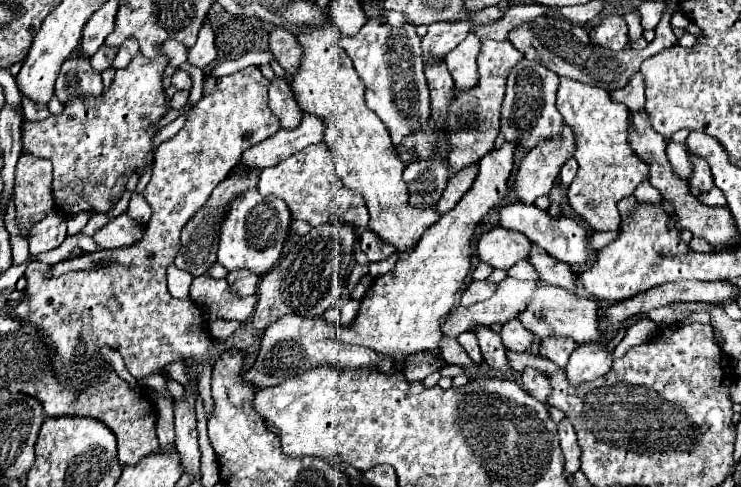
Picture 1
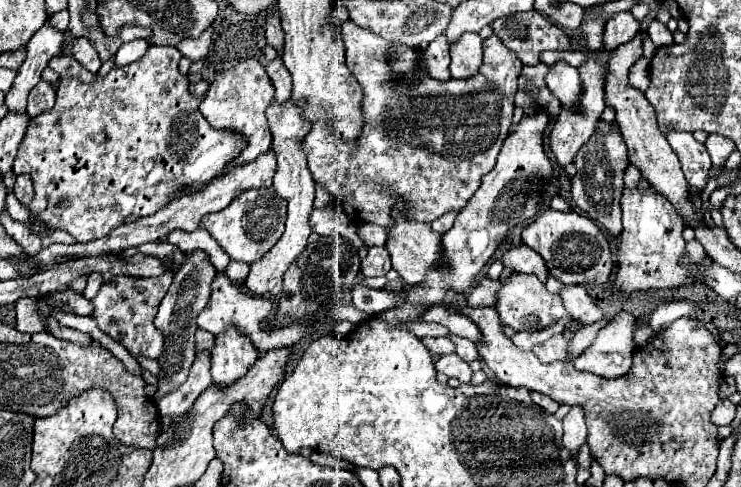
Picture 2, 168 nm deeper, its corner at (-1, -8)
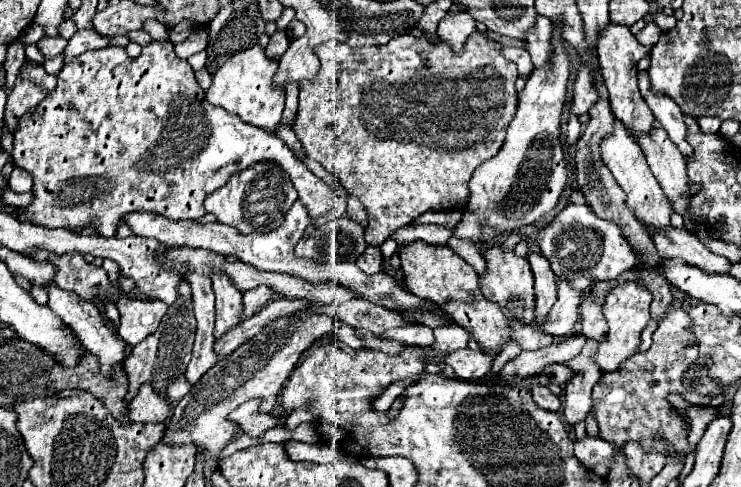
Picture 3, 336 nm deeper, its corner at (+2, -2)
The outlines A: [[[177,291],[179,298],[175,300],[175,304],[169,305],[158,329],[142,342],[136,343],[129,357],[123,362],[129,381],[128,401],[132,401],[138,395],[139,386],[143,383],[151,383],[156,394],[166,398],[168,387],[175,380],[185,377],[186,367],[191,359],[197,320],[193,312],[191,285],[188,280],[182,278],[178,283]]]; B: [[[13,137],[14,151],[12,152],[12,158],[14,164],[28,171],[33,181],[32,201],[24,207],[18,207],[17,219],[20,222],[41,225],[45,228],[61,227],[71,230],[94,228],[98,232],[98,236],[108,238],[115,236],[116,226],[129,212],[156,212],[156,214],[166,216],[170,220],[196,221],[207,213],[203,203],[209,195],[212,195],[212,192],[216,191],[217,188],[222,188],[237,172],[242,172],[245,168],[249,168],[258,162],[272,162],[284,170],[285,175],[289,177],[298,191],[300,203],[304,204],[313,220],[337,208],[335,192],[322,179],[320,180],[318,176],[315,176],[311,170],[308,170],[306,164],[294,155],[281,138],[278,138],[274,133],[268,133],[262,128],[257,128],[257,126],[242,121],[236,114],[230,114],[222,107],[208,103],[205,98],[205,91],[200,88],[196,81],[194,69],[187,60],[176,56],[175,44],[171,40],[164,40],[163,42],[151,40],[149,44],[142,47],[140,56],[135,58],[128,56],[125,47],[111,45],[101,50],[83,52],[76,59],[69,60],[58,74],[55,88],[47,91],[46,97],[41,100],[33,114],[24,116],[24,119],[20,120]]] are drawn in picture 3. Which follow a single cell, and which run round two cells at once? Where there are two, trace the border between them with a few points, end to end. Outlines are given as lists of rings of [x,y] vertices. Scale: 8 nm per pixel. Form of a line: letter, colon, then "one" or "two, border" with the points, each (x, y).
A: one
B: one

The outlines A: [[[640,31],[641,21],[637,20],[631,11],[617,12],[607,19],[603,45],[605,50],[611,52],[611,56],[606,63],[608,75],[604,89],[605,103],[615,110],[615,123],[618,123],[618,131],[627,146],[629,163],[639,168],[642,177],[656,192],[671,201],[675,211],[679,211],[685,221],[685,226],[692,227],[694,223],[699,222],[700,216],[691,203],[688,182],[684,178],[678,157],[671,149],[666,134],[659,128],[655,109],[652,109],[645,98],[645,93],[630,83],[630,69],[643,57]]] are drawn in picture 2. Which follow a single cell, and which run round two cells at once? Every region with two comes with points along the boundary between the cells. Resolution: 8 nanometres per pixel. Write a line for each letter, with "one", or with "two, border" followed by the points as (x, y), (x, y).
A: two, border (638, 34), (624, 42), (610, 51)

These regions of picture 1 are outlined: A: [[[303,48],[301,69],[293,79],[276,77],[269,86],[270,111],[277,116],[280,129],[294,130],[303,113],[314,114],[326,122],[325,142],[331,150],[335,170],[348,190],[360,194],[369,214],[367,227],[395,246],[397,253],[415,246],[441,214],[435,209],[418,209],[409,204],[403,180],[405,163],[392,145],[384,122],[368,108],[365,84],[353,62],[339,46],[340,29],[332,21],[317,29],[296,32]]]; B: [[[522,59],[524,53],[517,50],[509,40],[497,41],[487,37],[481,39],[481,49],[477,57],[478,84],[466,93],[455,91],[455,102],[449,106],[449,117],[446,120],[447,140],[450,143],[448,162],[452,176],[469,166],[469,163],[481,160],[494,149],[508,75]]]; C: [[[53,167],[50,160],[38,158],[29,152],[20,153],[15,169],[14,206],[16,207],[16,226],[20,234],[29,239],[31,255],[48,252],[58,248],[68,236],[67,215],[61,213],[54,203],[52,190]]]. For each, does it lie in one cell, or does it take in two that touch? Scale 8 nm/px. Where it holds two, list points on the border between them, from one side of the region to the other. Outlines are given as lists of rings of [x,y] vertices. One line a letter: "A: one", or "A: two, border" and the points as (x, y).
A: two, border (290, 80), (290, 89), (294, 99), (303, 112)
B: one
C: two, border (56, 209), (52, 209), (28, 232), (29, 238)

